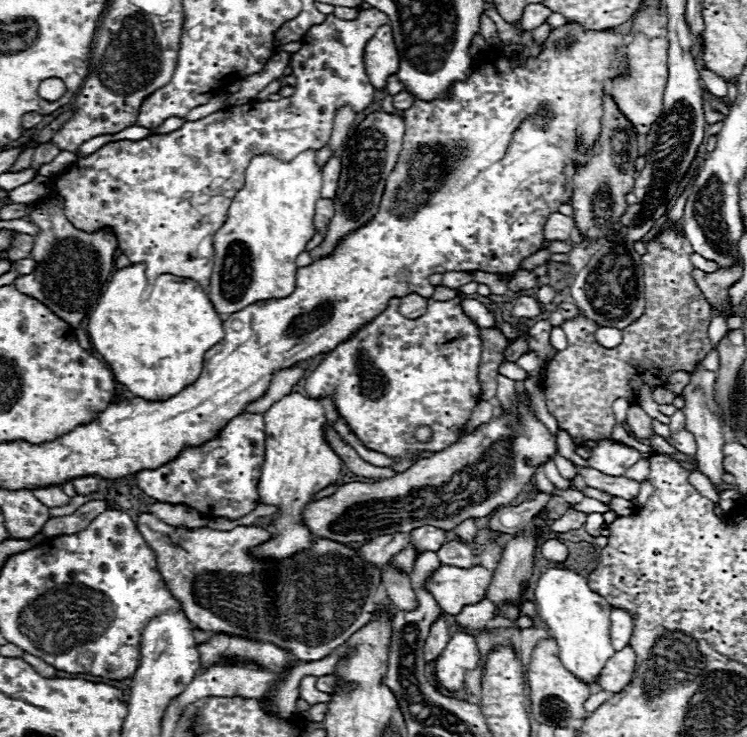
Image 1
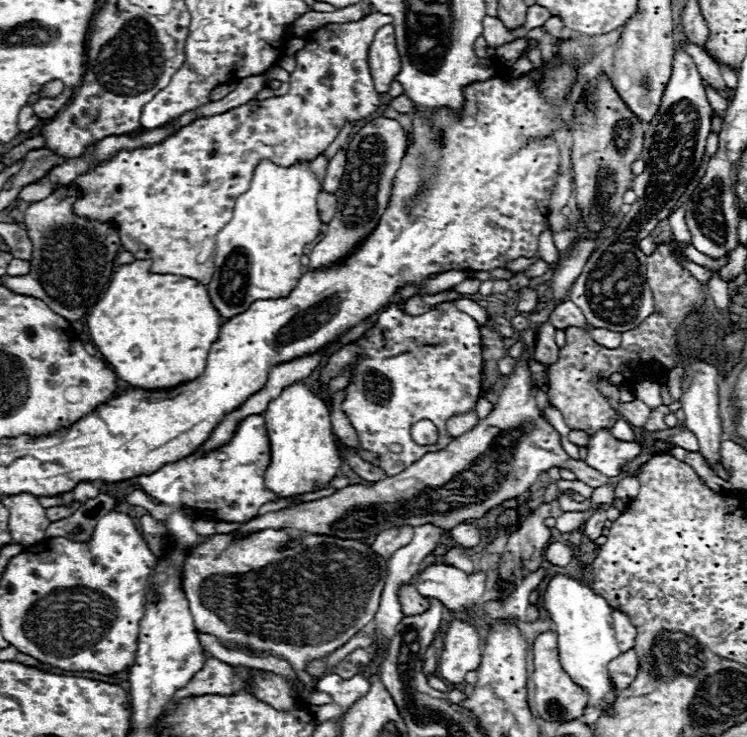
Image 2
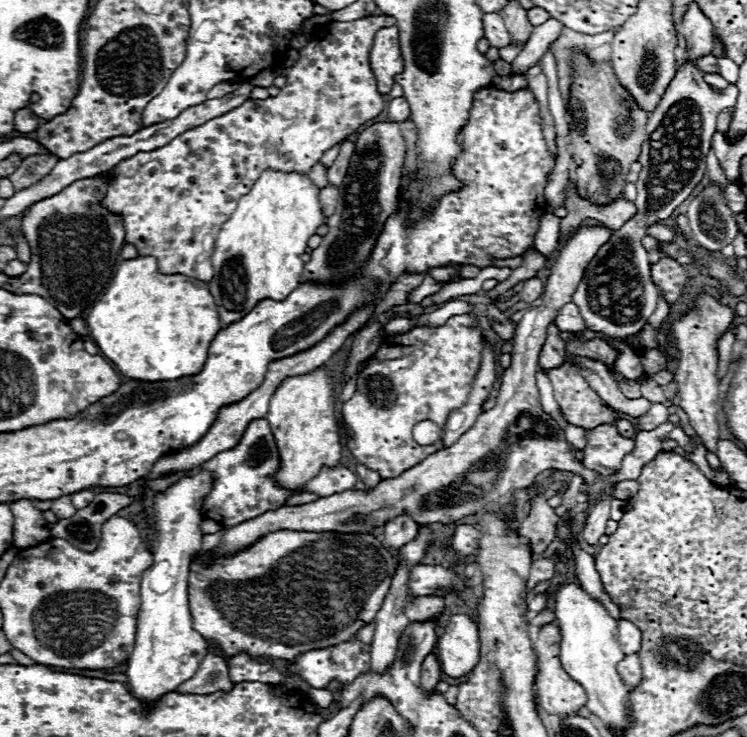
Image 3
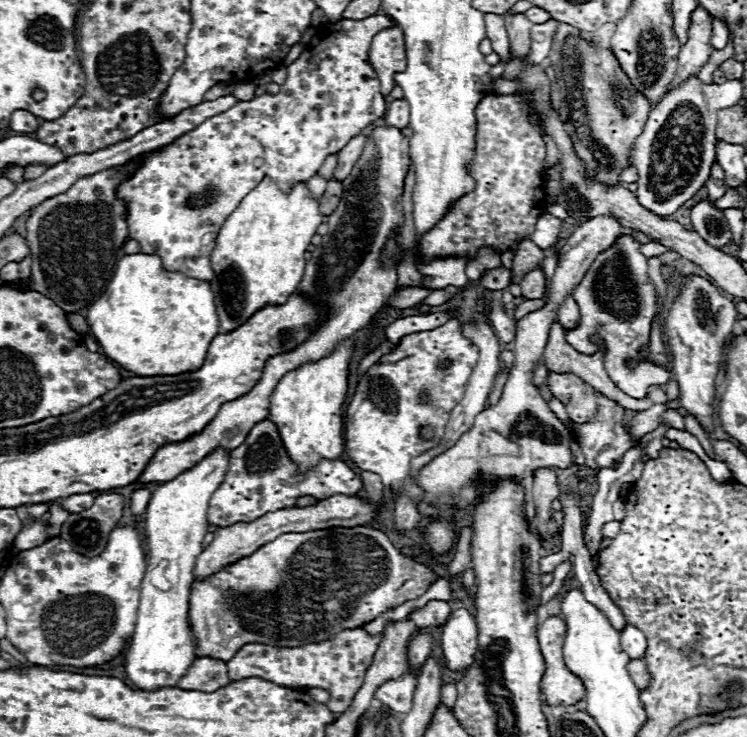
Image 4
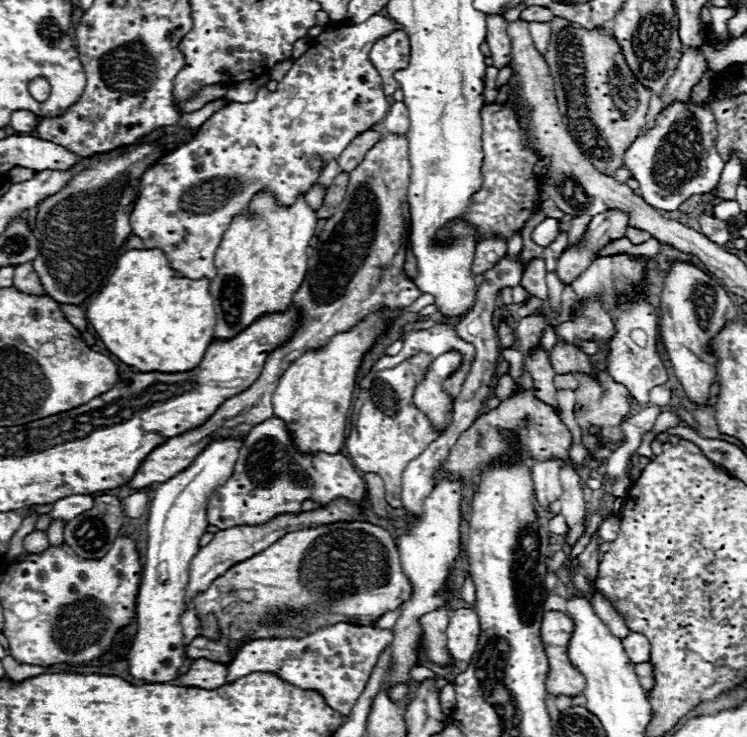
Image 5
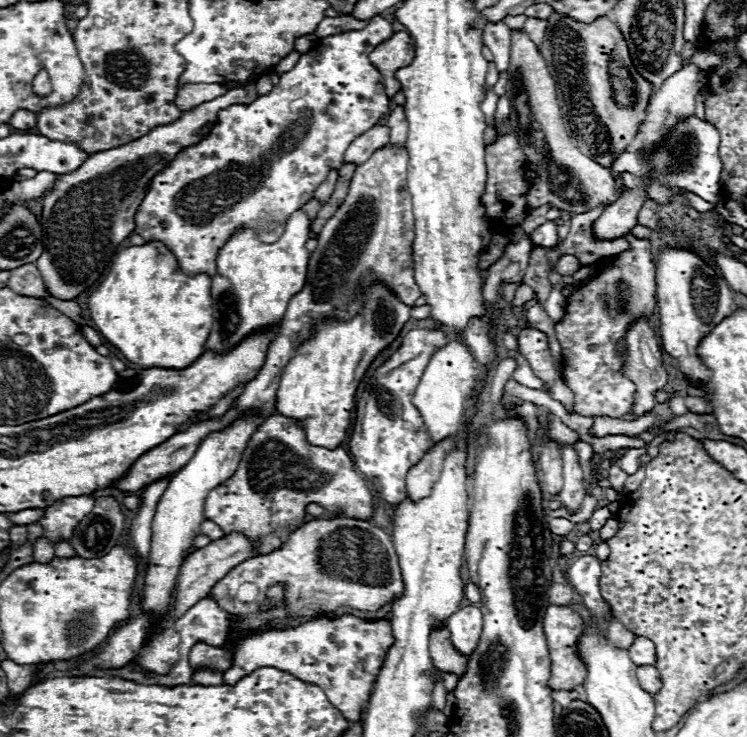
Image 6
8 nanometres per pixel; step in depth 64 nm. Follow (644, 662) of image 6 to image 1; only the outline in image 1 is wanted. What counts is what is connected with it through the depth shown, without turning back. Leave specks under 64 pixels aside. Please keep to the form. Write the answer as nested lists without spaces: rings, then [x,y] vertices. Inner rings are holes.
[[[612,608],[610,614],[610,638],[612,638],[612,646],[614,650],[622,650],[630,644],[630,636],[632,636],[632,618],[630,614],[626,614],[620,608]]]

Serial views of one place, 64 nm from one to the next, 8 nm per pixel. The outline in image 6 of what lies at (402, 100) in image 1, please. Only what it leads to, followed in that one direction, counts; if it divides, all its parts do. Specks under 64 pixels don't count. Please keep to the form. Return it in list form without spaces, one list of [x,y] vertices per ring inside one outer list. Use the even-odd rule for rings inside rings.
[[[396,106],[392,110],[392,114],[388,116],[388,122],[386,124],[390,126],[390,146],[404,148],[406,136],[408,136],[408,120],[406,120],[404,108],[402,106]]]

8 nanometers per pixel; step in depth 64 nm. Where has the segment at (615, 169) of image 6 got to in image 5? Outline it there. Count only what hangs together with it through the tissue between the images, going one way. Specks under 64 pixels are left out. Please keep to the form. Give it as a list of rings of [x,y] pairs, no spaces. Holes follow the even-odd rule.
[[[674,104],[668,110],[664,110],[664,116],[658,118],[656,128],[648,130],[642,138],[634,140],[634,144],[626,150],[622,158],[622,168],[630,170],[632,176],[640,182],[640,194],[642,198],[654,206],[656,210],[676,210],[686,198],[694,194],[710,194],[718,188],[720,174],[724,170],[724,160],[716,152],[716,122],[710,118],[710,112],[706,112],[706,106],[696,108],[694,104]]]

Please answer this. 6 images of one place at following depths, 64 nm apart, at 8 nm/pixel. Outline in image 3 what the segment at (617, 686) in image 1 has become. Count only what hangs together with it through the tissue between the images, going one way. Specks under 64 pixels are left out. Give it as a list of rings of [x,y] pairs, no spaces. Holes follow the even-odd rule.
[[[638,654],[626,656],[626,658],[618,664],[618,674],[622,676],[622,680],[624,680],[628,686],[638,686],[638,684],[642,682],[642,666],[640,666]]]

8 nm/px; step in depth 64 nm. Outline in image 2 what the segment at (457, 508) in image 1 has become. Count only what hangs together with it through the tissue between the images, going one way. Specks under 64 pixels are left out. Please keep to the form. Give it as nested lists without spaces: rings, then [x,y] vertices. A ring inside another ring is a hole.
[[[596,234],[580,238],[574,246],[564,254],[554,268],[554,276],[550,280],[546,292],[546,306],[538,312],[528,314],[528,328],[520,332],[520,340],[526,344],[526,352],[516,358],[514,372],[508,378],[506,386],[500,390],[498,404],[494,410],[482,418],[472,430],[452,440],[446,450],[430,452],[422,456],[418,462],[408,466],[404,472],[384,478],[372,486],[364,484],[350,484],[332,496],[296,504],[278,512],[266,512],[262,516],[252,518],[250,522],[242,524],[236,532],[242,536],[266,530],[266,528],[292,528],[298,532],[308,534],[326,534],[338,538],[374,538],[378,532],[392,528],[392,526],[422,526],[434,524],[438,528],[450,530],[462,520],[468,518],[482,518],[490,508],[520,496],[526,492],[540,472],[548,468],[568,468],[576,474],[576,478],[592,488],[598,488],[608,482],[608,478],[594,468],[586,466],[582,460],[572,460],[562,444],[560,434],[554,426],[540,414],[536,402],[536,388],[534,378],[528,368],[528,360],[532,358],[534,344],[536,344],[536,330],[540,324],[548,322],[554,308],[568,300],[570,288],[574,286],[576,278],[580,276],[586,260],[594,252]]]

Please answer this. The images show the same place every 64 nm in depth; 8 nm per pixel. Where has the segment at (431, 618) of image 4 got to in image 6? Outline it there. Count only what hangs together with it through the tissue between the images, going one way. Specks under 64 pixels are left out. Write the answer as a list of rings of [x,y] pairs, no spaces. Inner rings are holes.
[[[446,628],[432,634],[432,638],[430,638],[430,656],[432,656],[432,660],[434,660],[434,664],[440,672],[462,676],[468,668],[468,656],[460,654],[452,646],[450,632]]]

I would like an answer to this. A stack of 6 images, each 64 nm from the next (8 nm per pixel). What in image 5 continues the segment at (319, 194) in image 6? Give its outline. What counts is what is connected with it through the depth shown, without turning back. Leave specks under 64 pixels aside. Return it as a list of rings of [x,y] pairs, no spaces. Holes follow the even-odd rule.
[[[330,162],[330,164],[326,164],[326,166],[324,166],[324,170],[322,170],[322,174],[320,174],[318,184],[320,184],[320,186],[324,186],[324,188],[328,188],[328,186],[330,186],[330,182],[332,182],[338,174],[340,174],[340,166],[338,166],[336,162]]]

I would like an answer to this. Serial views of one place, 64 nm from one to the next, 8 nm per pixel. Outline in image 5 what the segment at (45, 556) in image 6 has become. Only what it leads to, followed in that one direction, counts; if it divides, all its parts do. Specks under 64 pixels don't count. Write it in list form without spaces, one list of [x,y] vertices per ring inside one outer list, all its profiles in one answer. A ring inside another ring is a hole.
[[[32,532],[26,536],[24,540],[24,550],[32,552],[32,554],[42,554],[42,550],[46,550],[50,546],[46,532]]]

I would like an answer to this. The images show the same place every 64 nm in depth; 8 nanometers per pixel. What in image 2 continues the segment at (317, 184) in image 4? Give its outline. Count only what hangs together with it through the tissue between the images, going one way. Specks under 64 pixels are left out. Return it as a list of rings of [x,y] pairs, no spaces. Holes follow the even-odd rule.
[[[320,154],[320,156],[310,164],[310,168],[314,170],[318,182],[322,184],[322,182],[324,182],[324,176],[326,176],[326,168],[328,168],[328,160],[324,158],[324,154]]]

